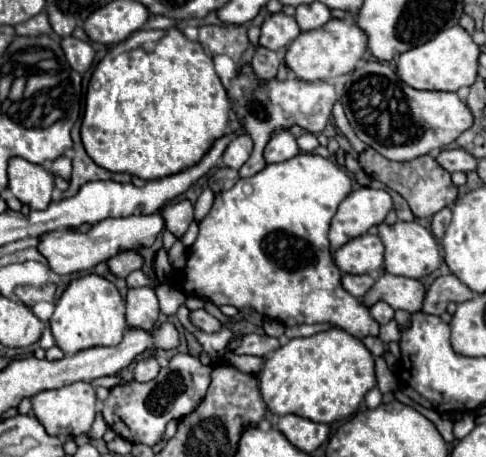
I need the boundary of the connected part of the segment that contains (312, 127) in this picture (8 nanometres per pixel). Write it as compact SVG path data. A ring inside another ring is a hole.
M249 64L241 66L237 76L231 80L229 94L231 94L231 98L235 98L237 120L241 120L243 130L249 136L253 136L253 142L255 142L255 150L253 150L251 158L239 170L241 178L255 176L257 172L261 172L267 166L267 162L263 158L263 150L265 150L265 146L271 140L275 130L289 130L291 126L301 126L303 130L317 134L327 126L327 122L331 118L333 104L337 102L335 84L329 84L323 80L305 82L305 80L299 80L295 76L289 76L287 80L273 78L269 82L263 82L263 80L255 78L255 72Z

